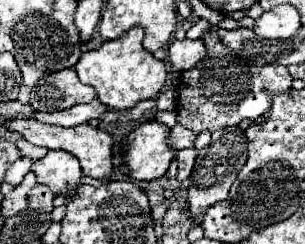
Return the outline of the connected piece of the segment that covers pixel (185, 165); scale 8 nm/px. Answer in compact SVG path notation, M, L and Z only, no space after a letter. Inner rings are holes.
M193 147L177 151L177 163L179 163L179 171L177 171L177 177L175 177L177 181L185 181L191 175L195 157L197 157L197 151Z

